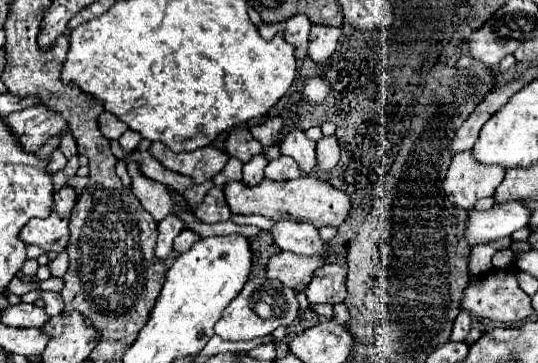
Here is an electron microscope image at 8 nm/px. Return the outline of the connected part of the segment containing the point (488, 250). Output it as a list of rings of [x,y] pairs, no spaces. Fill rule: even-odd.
[[[501,238],[501,240],[495,240],[493,244],[481,244],[481,246],[475,246],[471,250],[471,256],[469,256],[469,272],[473,276],[481,276],[485,272],[489,272],[493,266],[491,266],[491,256],[497,252],[497,250],[503,250],[503,248],[509,248],[511,244],[511,238]]]

